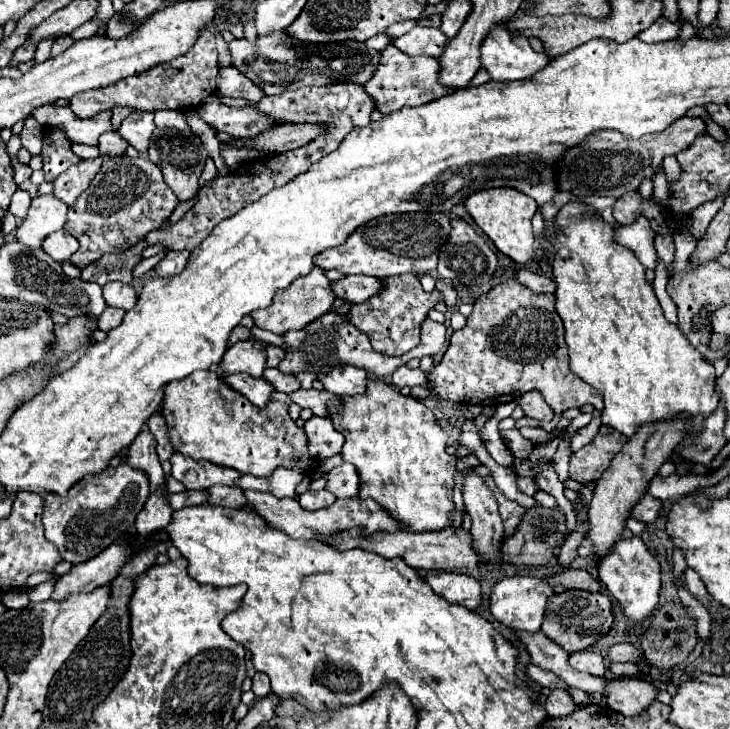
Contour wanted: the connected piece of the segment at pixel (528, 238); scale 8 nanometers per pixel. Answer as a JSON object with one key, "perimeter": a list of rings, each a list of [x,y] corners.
{"perimeter":[[[490,188],[474,192],[466,198],[466,210],[474,222],[484,230],[484,234],[496,244],[500,252],[510,256],[514,262],[524,264],[534,256],[534,234],[532,234],[532,216],[536,212],[534,198],[520,194],[514,188]]]}

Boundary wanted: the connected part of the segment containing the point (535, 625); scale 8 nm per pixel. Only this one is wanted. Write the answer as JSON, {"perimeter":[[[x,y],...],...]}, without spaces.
{"perimeter":[[[508,576],[496,582],[490,596],[490,612],[492,616],[510,630],[522,630],[522,632],[538,632],[542,626],[544,606],[548,596],[552,594],[552,588],[546,580],[534,578],[534,576]]]}

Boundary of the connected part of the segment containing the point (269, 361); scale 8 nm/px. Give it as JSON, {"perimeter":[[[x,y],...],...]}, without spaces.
{"perimeter":[[[266,344],[266,366],[268,368],[276,368],[278,362],[280,362],[280,358],[282,358],[282,348]]]}

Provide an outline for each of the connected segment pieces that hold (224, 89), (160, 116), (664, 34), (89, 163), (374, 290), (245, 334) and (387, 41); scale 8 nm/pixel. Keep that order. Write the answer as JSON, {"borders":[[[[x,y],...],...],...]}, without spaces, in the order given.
{"borders":[[[[228,66],[222,68],[218,78],[218,96],[232,96],[232,98],[246,98],[250,104],[258,104],[260,98],[264,98],[264,90],[260,90],[260,86],[256,86],[248,76],[244,76],[238,68]]],[[[170,110],[154,112],[154,122],[156,122],[156,126],[168,126],[168,128],[176,128],[176,130],[186,132],[186,134],[194,134],[192,128],[186,124],[182,112],[174,112],[174,110],[172,112]]],[[[660,16],[646,32],[640,32],[638,36],[644,42],[658,42],[658,40],[662,42],[662,40],[668,40],[668,38],[676,38],[680,34],[682,24],[684,24],[682,18],[678,18],[678,22],[672,22],[672,20],[664,18],[664,16]]],[[[102,156],[96,160],[82,160],[80,164],[68,168],[54,180],[54,196],[62,200],[68,208],[76,202],[76,198],[90,186],[92,178],[98,174],[102,166]]],[[[346,276],[338,282],[334,282],[334,290],[338,298],[344,298],[352,304],[360,304],[376,294],[380,294],[380,290],[384,290],[386,282],[382,278],[374,278],[374,276]]],[[[238,324],[238,326],[232,330],[232,334],[230,334],[228,346],[232,346],[234,342],[240,342],[240,340],[250,340],[250,338],[252,338],[252,332],[250,332],[250,328],[246,328],[246,326]]],[[[384,32],[384,34],[374,36],[374,38],[370,38],[370,40],[366,42],[366,46],[368,46],[368,48],[376,48],[376,50],[384,50],[384,48],[386,48],[386,46],[390,46],[390,44],[394,44],[394,38],[392,38],[392,36],[388,36],[386,32]]]]}

